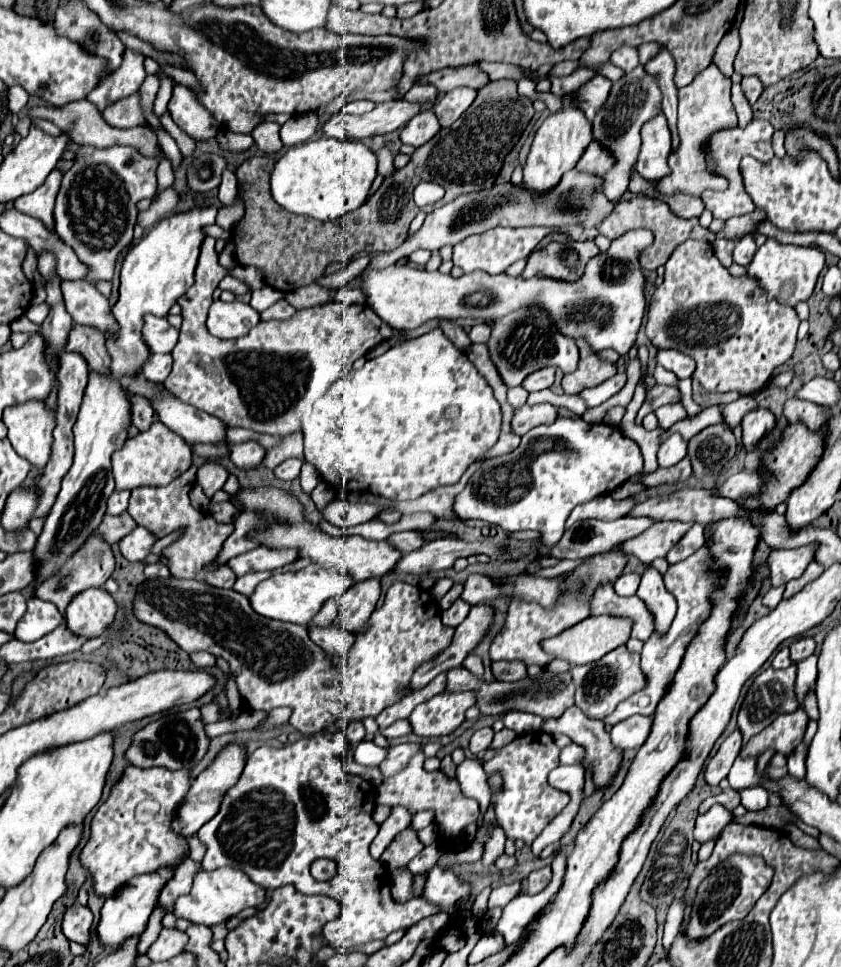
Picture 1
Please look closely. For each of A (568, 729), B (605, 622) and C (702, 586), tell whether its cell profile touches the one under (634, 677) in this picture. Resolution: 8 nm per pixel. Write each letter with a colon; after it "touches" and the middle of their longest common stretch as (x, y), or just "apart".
A: touches (586, 715)
B: touches (600, 658)
C: touches (635, 691)

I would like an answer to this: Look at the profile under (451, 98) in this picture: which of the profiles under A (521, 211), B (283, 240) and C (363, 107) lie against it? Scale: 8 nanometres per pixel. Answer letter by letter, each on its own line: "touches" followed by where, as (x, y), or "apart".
A: apart
B: touches (463, 113)
C: apart

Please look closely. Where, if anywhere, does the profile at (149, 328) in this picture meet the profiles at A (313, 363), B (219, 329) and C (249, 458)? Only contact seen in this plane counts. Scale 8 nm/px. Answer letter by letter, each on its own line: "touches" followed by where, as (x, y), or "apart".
A: touches (176, 342)
B: apart
C: apart

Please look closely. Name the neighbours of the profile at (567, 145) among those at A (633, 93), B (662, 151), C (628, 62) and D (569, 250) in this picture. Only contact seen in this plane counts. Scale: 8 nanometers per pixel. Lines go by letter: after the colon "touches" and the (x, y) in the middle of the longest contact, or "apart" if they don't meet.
A: touches (591, 131)
B: apart
C: apart
D: apart

